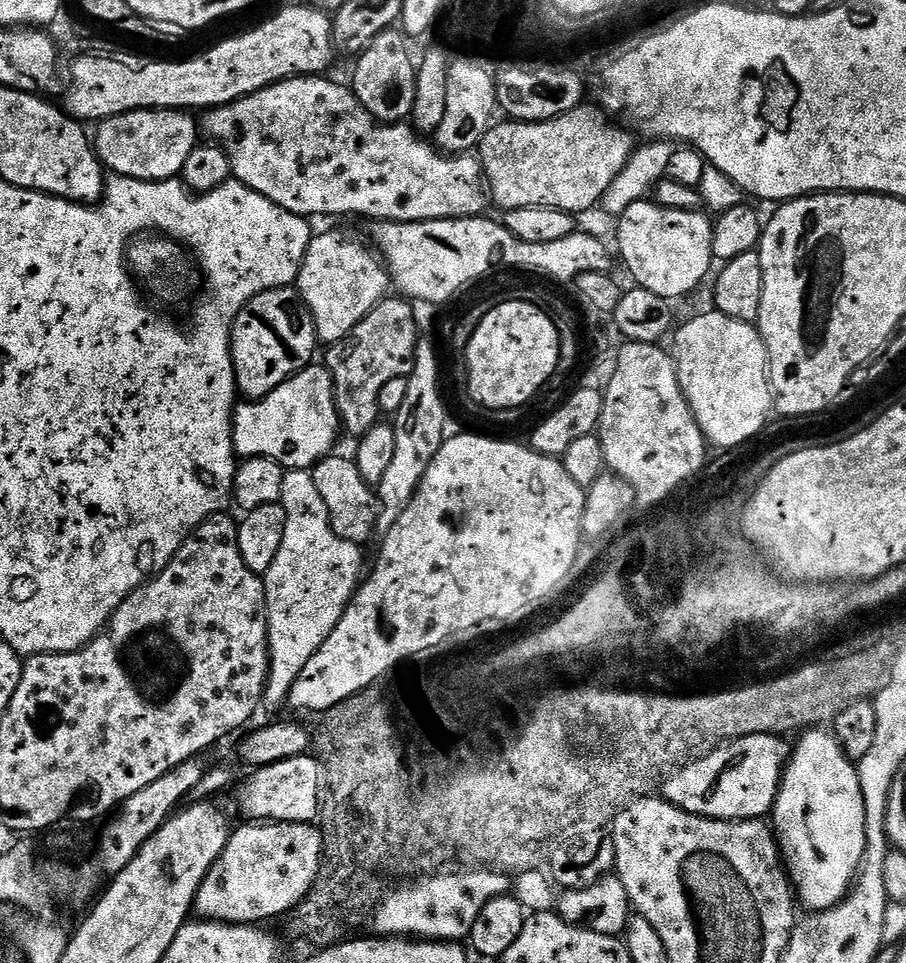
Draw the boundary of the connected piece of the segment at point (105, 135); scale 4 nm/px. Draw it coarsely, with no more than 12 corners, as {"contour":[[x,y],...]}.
{"contour":[[184,110],[111,116],[94,132],[109,173],[179,177],[198,124]]}

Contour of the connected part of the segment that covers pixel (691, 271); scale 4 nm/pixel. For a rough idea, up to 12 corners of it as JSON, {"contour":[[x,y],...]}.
{"contour":[[647,199],[618,217],[639,287],[676,302],[713,271],[711,219]]}

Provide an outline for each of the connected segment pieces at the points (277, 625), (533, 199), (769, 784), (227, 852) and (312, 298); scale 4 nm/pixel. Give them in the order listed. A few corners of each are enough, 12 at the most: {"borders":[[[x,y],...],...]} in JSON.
{"borders":[[[299,476],[296,572],[268,586],[268,685],[287,701],[361,583],[361,545],[334,534]],[[599,107],[496,122],[493,205],[591,213],[632,157]],[[734,740],[678,768],[663,799],[712,820],[776,801],[785,741]],[[244,822],[195,915],[287,917],[322,872],[312,824]],[[344,232],[308,243],[295,287],[321,345],[389,295],[387,267]]]}

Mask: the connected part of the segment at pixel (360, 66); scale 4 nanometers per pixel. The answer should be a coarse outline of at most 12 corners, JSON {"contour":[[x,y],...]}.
{"contour":[[391,28],[357,57],[350,86],[377,123],[412,113],[416,64]]}

